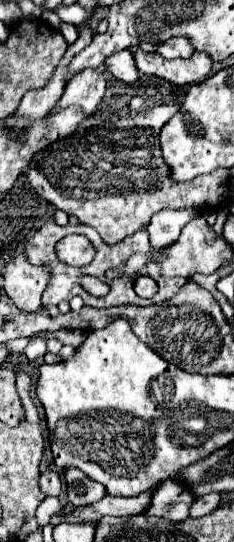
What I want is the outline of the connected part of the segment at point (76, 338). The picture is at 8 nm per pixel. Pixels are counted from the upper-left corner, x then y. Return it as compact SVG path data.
M62 329L62 331L56 331L56 333L46 333L44 339L46 339L46 341L48 341L48 339L58 339L60 343L72 345L74 349L78 349L78 347L84 343L86 333L80 331L80 329Z

